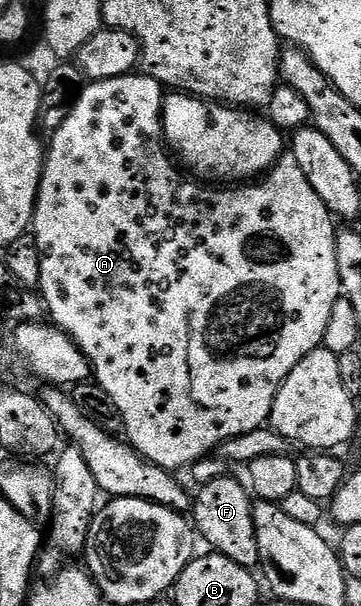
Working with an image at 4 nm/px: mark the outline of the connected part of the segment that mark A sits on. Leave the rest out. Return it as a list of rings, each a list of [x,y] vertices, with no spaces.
[[[142,72],[91,82],[78,91],[68,118],[50,135],[51,142],[49,138],[45,150],[43,175],[35,201],[33,237],[41,256],[41,280],[37,290],[46,313],[51,313],[50,321],[64,330],[89,360],[94,381],[99,381],[100,388],[115,405],[127,429],[125,438],[129,445],[153,464],[180,472],[201,461],[210,450],[218,451],[229,439],[268,425],[275,397],[289,372],[293,372],[309,352],[322,347],[329,315],[333,313],[333,304],[337,304],[341,291],[337,272],[336,219],[321,196],[313,192],[313,184],[305,180],[305,172],[301,172],[301,164],[297,164],[295,157],[289,152],[284,153],[262,180],[227,188],[231,190],[210,190],[207,187],[210,185],[192,180],[178,165],[175,167],[171,163],[172,155],[165,149],[163,136],[164,97],[165,87]]]

